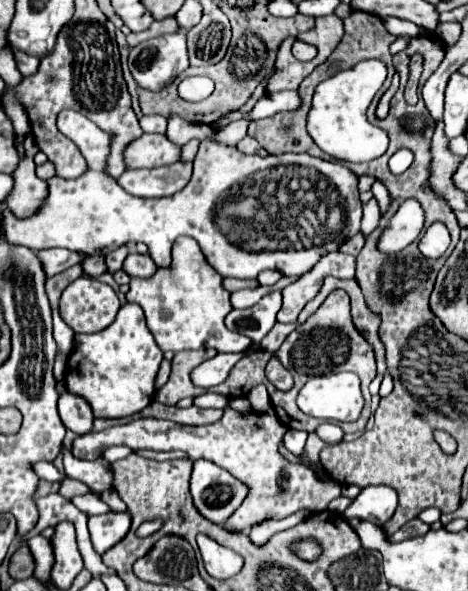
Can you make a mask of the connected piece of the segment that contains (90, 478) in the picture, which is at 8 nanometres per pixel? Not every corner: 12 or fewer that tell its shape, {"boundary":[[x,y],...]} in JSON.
{"boundary":[[64,449],[64,471],[94,493],[112,489],[112,463],[80,461]]}

